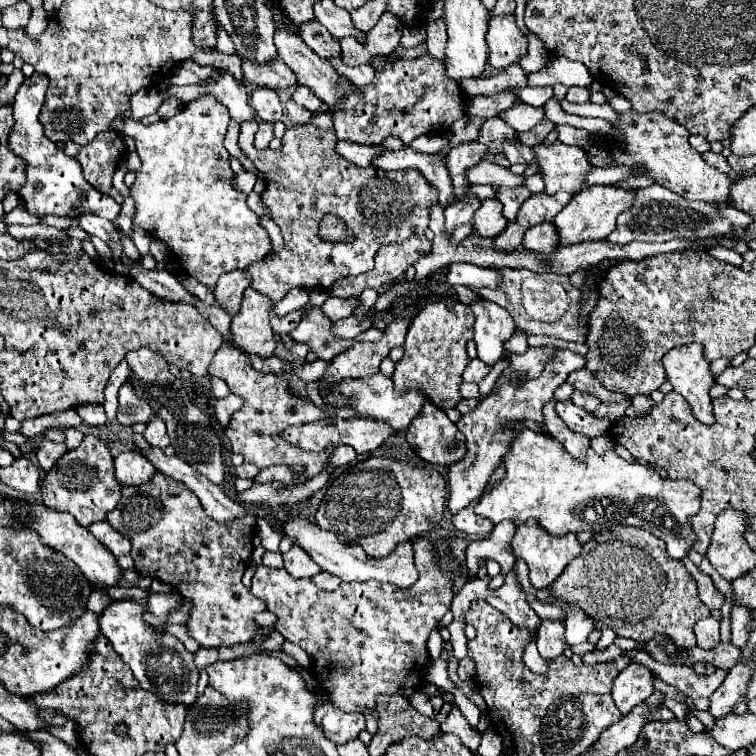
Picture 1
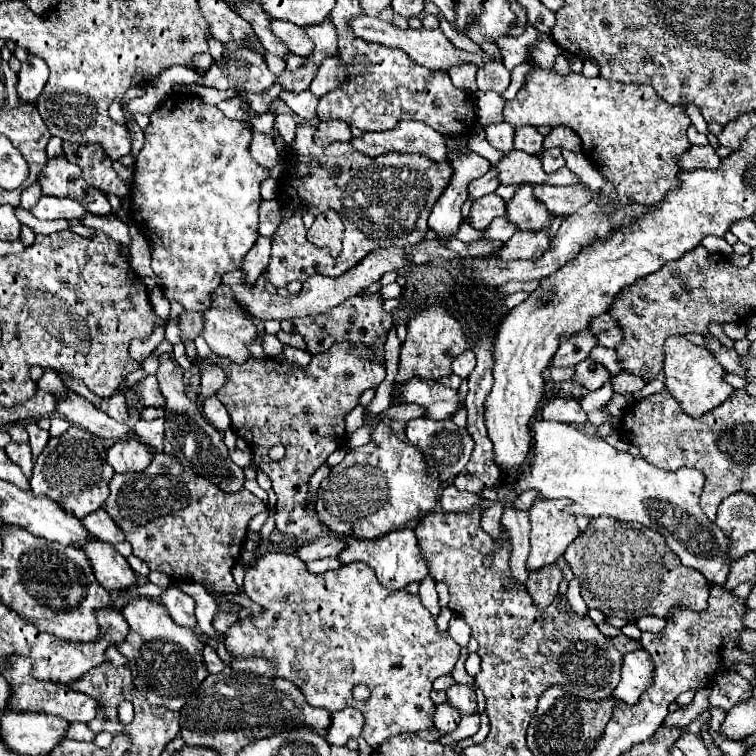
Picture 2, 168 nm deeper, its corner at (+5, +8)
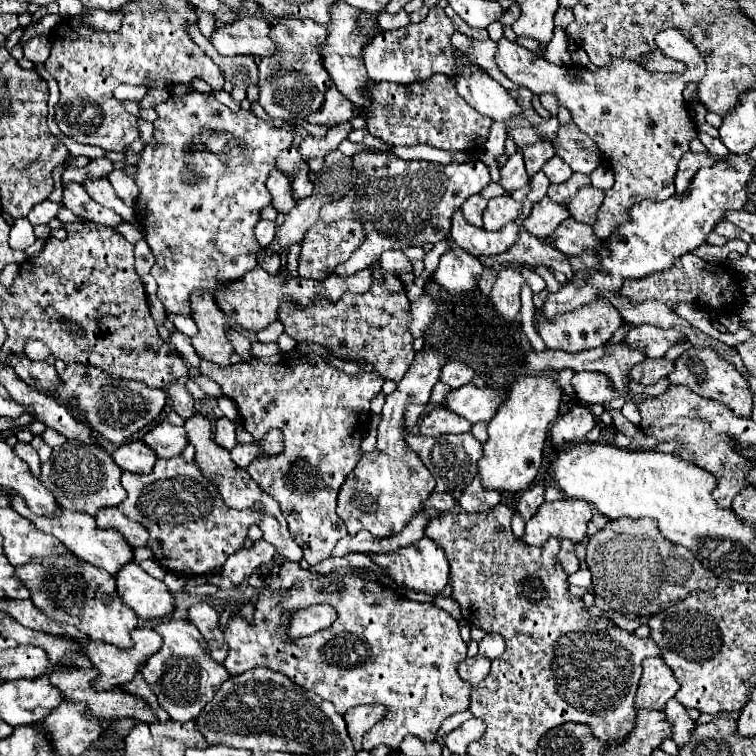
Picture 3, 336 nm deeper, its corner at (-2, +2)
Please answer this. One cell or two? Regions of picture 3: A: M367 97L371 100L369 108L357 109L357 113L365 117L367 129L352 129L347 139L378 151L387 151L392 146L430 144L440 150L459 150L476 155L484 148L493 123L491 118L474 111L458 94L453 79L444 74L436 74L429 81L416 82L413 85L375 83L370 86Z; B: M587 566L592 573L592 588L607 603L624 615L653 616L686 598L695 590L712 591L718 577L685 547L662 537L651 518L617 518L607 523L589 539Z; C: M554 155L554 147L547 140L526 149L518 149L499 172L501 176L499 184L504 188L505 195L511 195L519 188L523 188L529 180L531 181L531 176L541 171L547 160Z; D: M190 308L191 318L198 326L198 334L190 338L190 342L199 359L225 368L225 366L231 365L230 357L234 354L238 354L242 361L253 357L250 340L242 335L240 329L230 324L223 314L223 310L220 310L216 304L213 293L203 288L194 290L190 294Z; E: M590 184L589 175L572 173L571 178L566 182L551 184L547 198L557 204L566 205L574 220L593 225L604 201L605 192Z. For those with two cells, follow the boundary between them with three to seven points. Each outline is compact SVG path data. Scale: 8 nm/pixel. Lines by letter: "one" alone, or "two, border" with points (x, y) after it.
A: two, border (367, 129), (372, 135), (389, 146)
B: one
C: two, border (522, 149), (525, 171), (531, 175)
D: two, border (231, 325), (227, 329), (225, 336), (235, 353)
E: two, border (589, 185), (584, 185), (566, 204)

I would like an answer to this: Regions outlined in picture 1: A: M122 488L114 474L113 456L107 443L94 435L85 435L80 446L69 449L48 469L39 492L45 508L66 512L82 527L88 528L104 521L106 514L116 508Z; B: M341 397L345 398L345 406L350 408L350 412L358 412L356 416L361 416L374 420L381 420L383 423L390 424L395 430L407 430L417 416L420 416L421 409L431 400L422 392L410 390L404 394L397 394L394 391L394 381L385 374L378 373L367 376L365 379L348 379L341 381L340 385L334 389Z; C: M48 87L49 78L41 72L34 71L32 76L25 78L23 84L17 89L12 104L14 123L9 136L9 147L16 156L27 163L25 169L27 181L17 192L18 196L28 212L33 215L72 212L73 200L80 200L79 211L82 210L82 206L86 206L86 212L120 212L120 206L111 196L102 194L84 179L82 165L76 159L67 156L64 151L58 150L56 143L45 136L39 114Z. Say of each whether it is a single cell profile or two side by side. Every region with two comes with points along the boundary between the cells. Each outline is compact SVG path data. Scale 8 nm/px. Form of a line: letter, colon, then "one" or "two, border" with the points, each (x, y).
A: one
B: one
C: one

